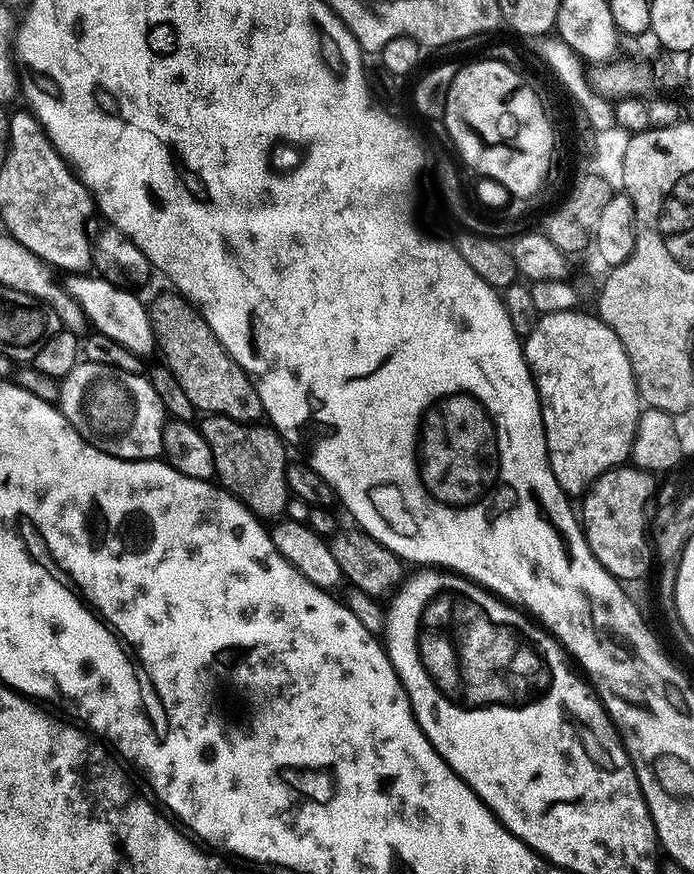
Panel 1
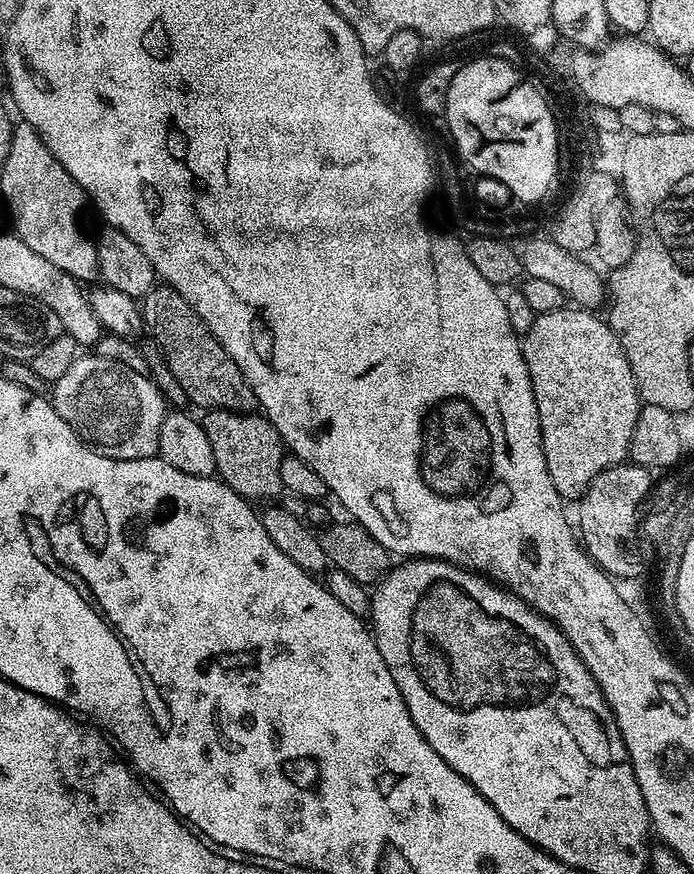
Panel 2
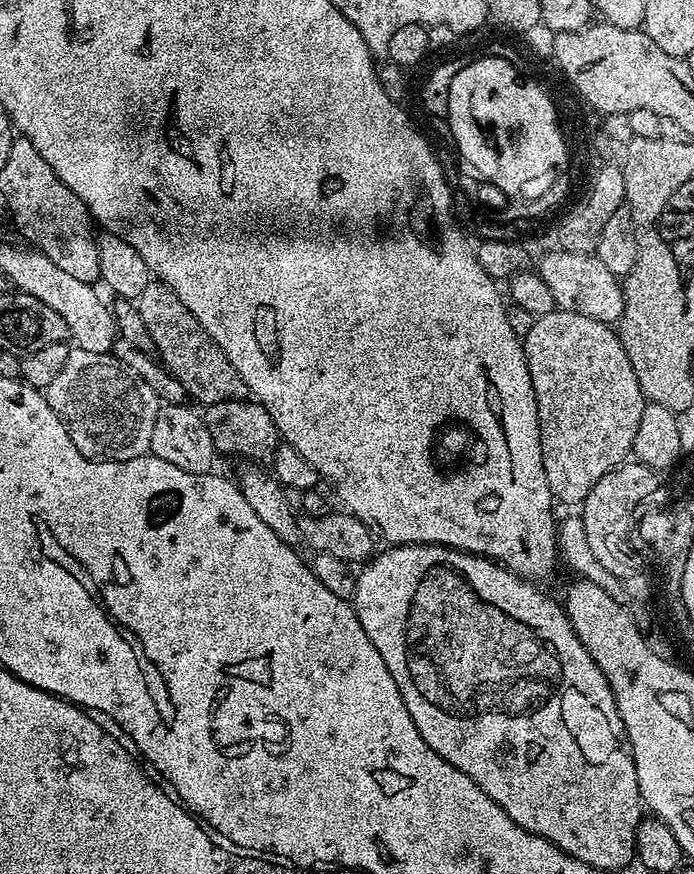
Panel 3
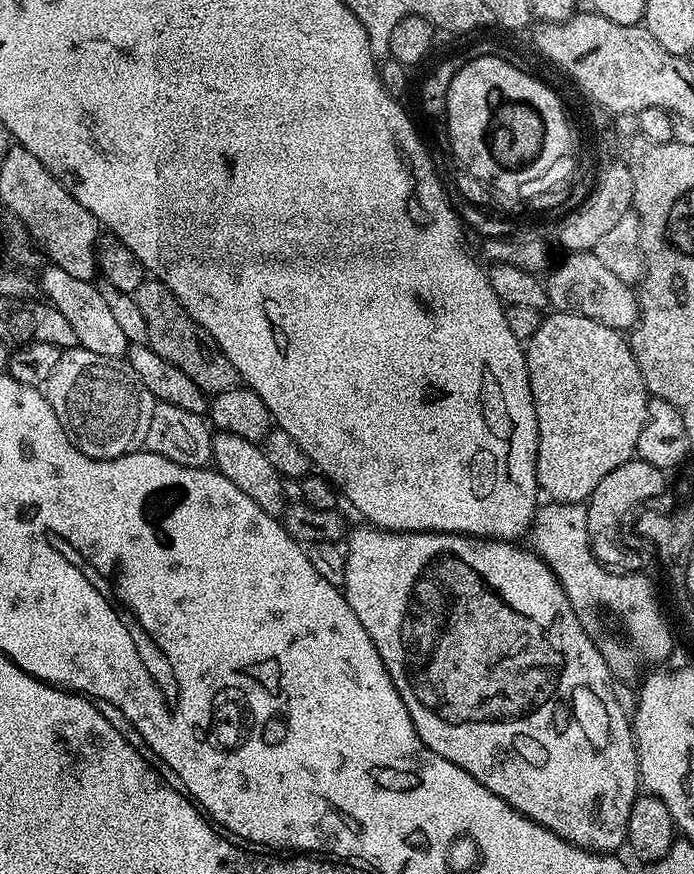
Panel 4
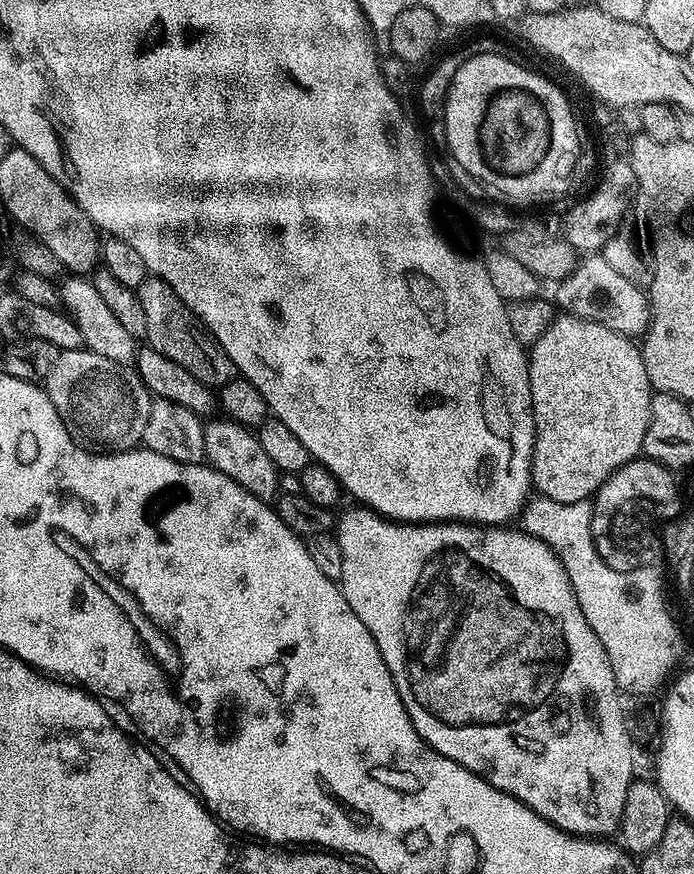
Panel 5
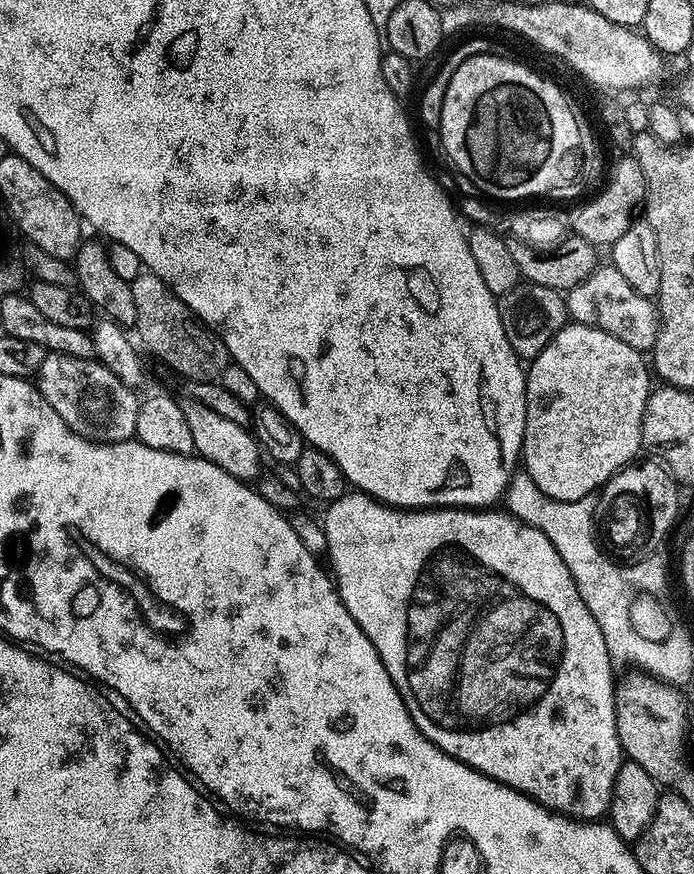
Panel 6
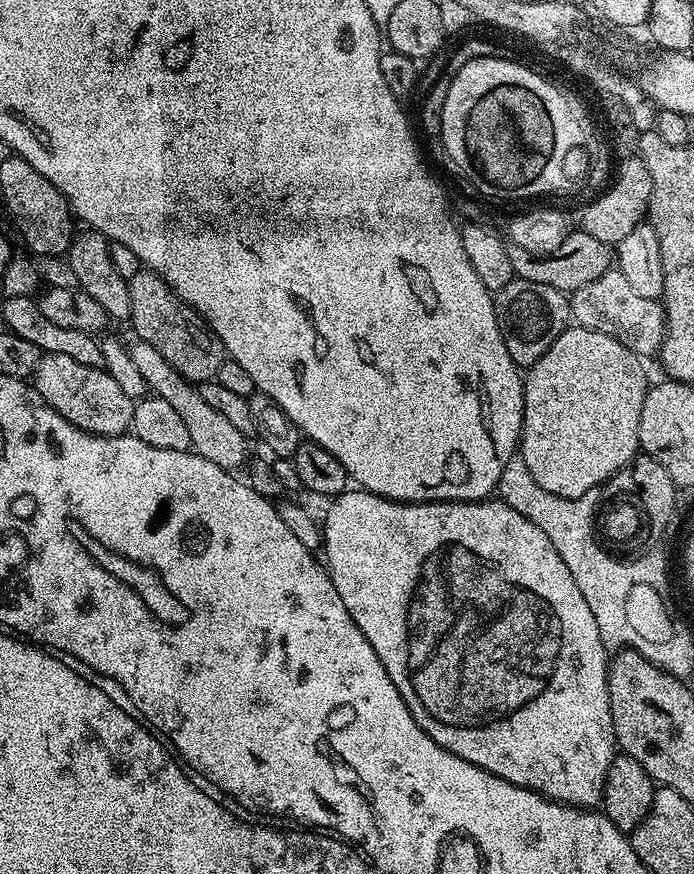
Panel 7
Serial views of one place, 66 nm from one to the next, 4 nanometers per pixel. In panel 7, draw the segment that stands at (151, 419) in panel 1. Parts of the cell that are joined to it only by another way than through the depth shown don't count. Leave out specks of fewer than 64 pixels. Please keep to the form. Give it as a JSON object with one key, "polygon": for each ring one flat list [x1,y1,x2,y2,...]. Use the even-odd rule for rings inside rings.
{"polygon":[[43,353,36,367,34,387,62,418,95,436,123,436,132,426,133,400,103,368,82,366,70,354]]}

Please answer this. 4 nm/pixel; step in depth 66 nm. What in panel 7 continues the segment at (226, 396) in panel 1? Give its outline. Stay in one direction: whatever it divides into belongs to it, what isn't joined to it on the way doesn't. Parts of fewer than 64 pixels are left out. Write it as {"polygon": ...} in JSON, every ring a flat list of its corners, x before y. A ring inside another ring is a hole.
{"polygon":[[141,270,128,280,130,290,130,325,143,343,154,346,174,370,185,380,199,386,215,381,218,370,224,365,224,343,208,327,208,323,185,302,158,274]]}

